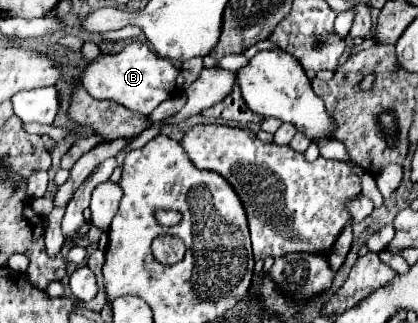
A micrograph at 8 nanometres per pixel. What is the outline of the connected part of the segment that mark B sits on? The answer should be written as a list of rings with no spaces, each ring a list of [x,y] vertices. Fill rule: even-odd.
[[[134,41],[124,47],[124,51],[114,55],[100,55],[96,57],[82,75],[84,89],[94,99],[112,99],[130,111],[138,111],[140,115],[150,115],[162,101],[170,99],[178,93],[176,79],[180,69],[174,67],[168,59],[156,55],[146,43]]]

